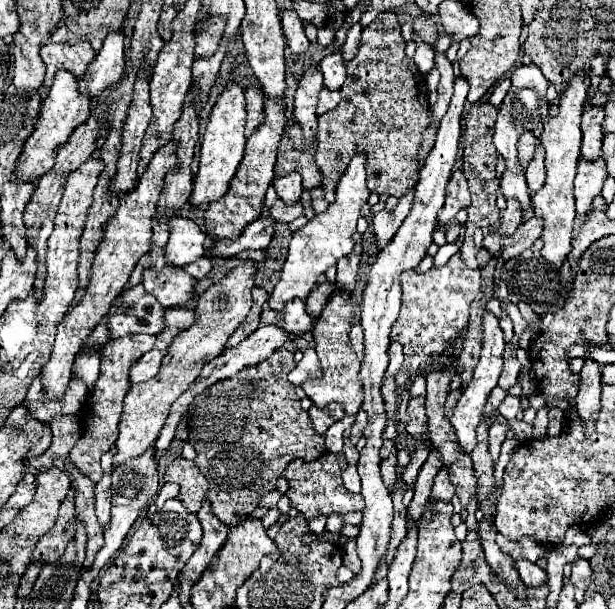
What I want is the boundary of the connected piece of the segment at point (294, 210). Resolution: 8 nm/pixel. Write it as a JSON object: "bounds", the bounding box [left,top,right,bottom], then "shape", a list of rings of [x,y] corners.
{"bounds":[266,199,303,223],"shape":[[[278,199],[273,203],[272,207],[267,208],[266,213],[275,219],[275,221],[287,221],[287,223],[291,223],[293,219],[297,219],[303,215],[303,207],[301,207],[301,203],[283,205],[283,201]]]}

